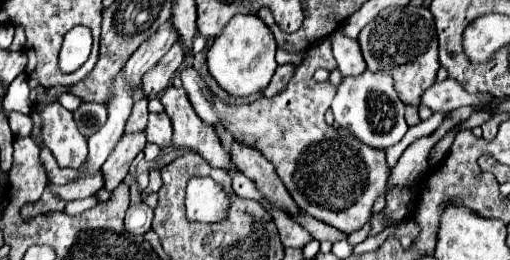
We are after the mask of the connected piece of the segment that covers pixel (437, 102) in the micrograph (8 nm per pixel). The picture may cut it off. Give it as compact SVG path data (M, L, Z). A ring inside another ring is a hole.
M444 79L440 83L434 83L430 89L424 91L422 95L422 103L428 105L432 111L454 111L458 107L464 107L464 105L476 105L490 101L493 96L489 93L485 95L470 95L458 81L454 79Z

